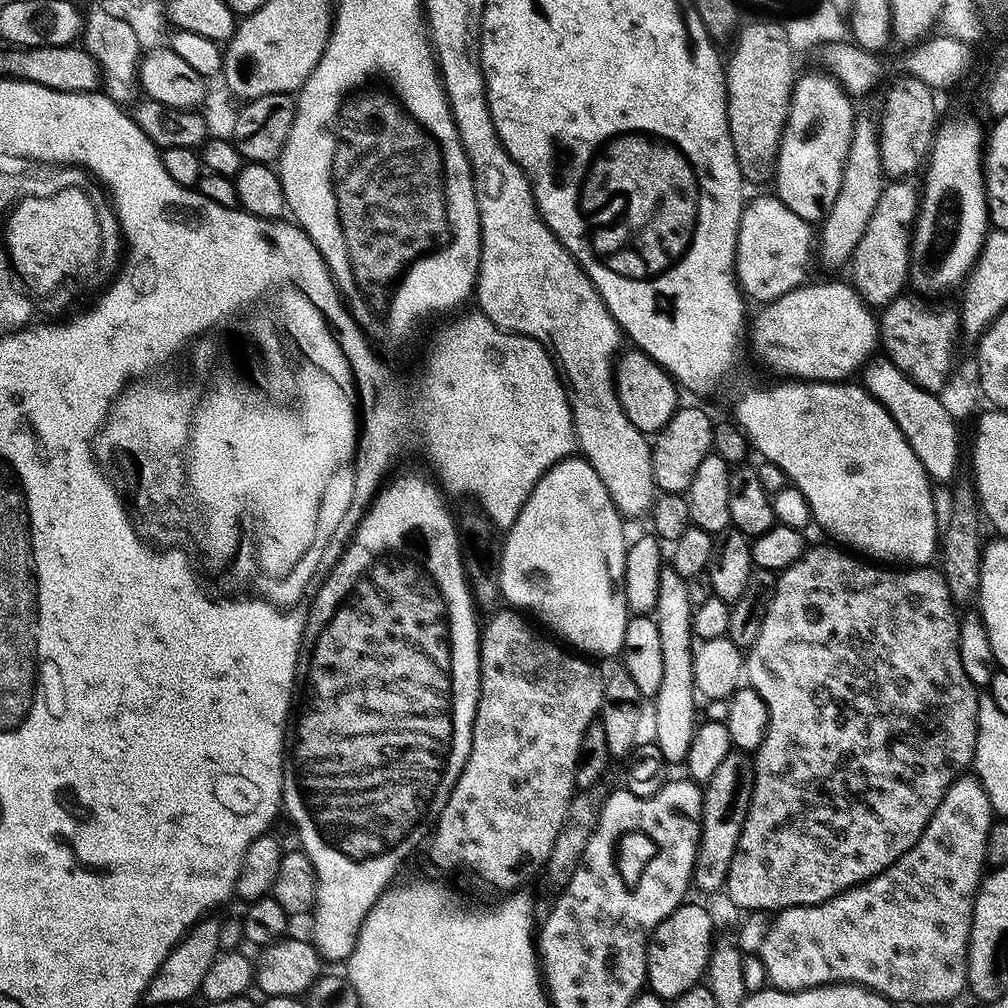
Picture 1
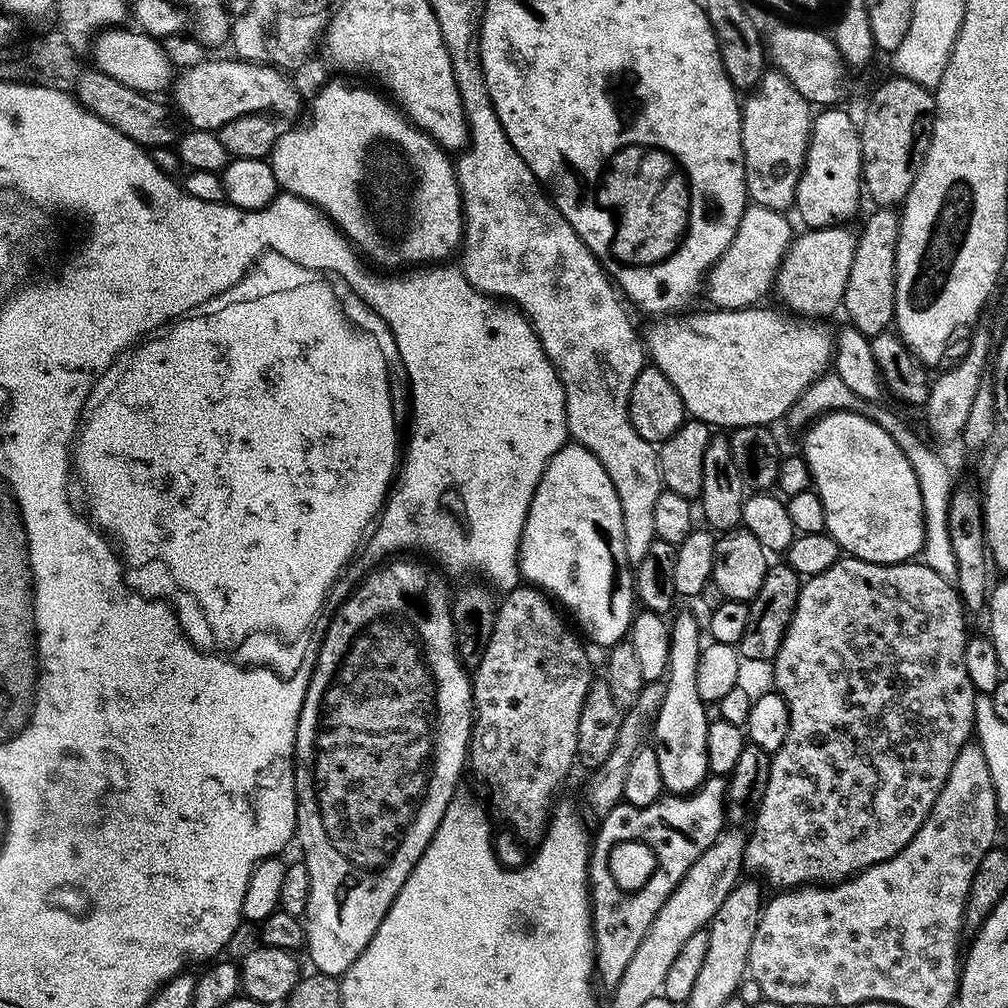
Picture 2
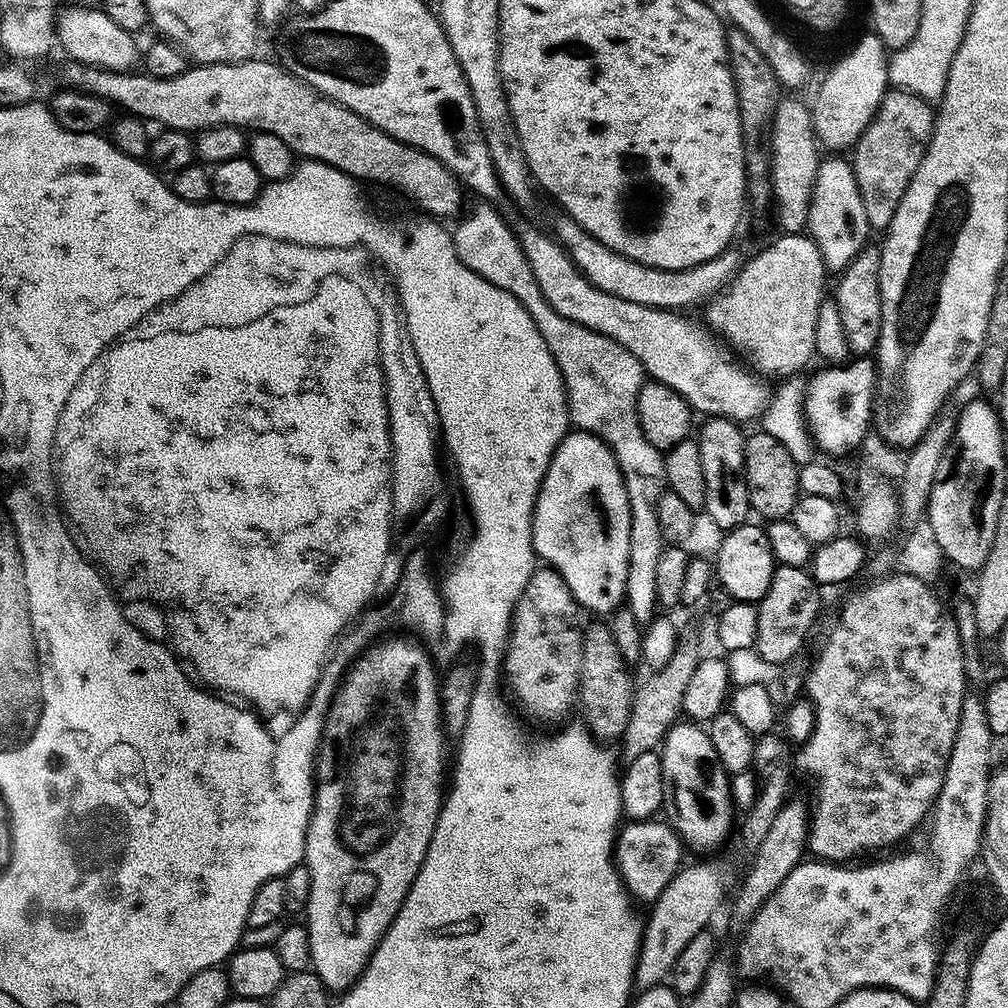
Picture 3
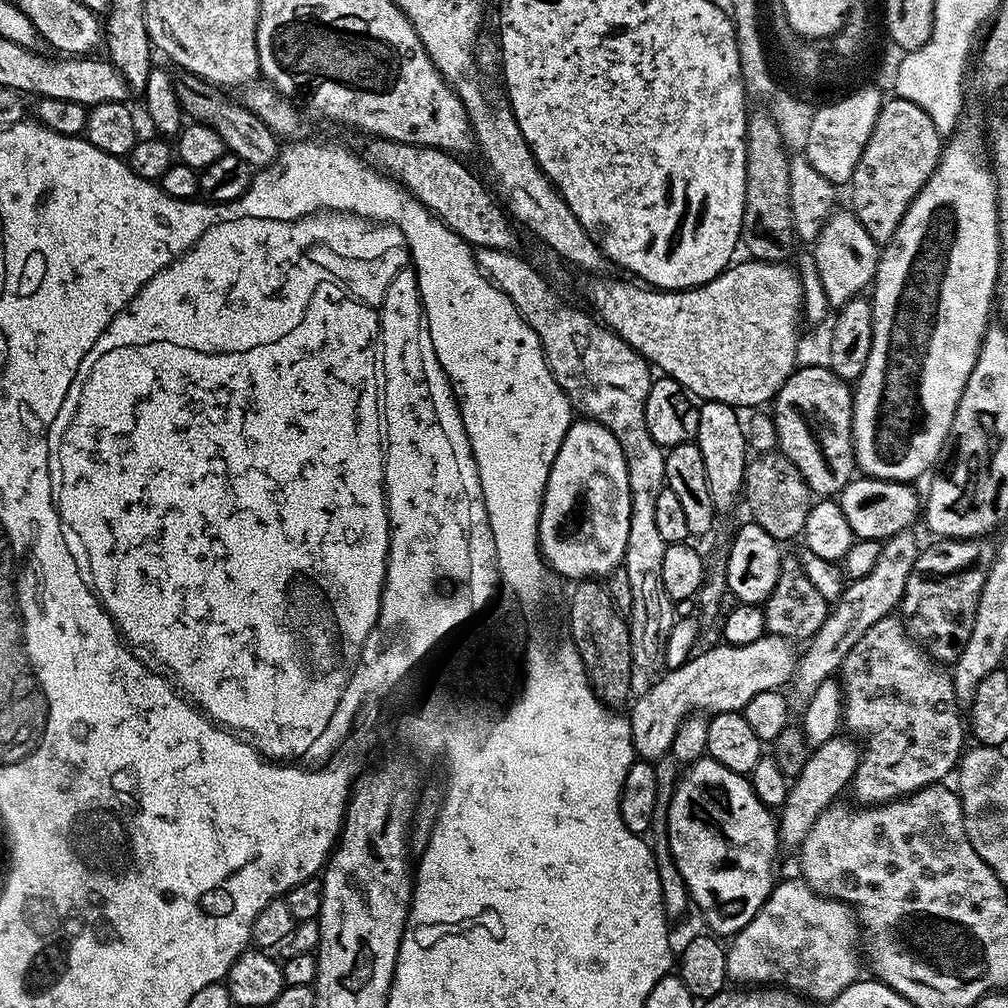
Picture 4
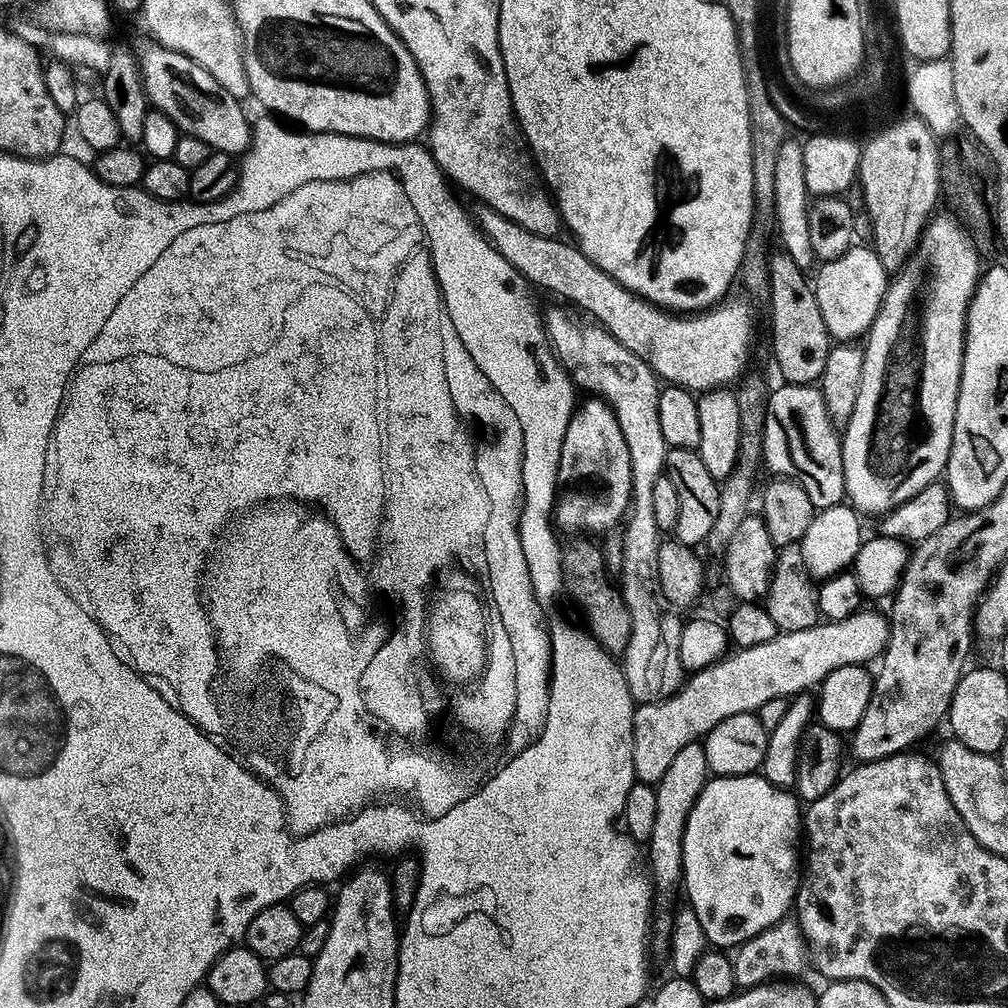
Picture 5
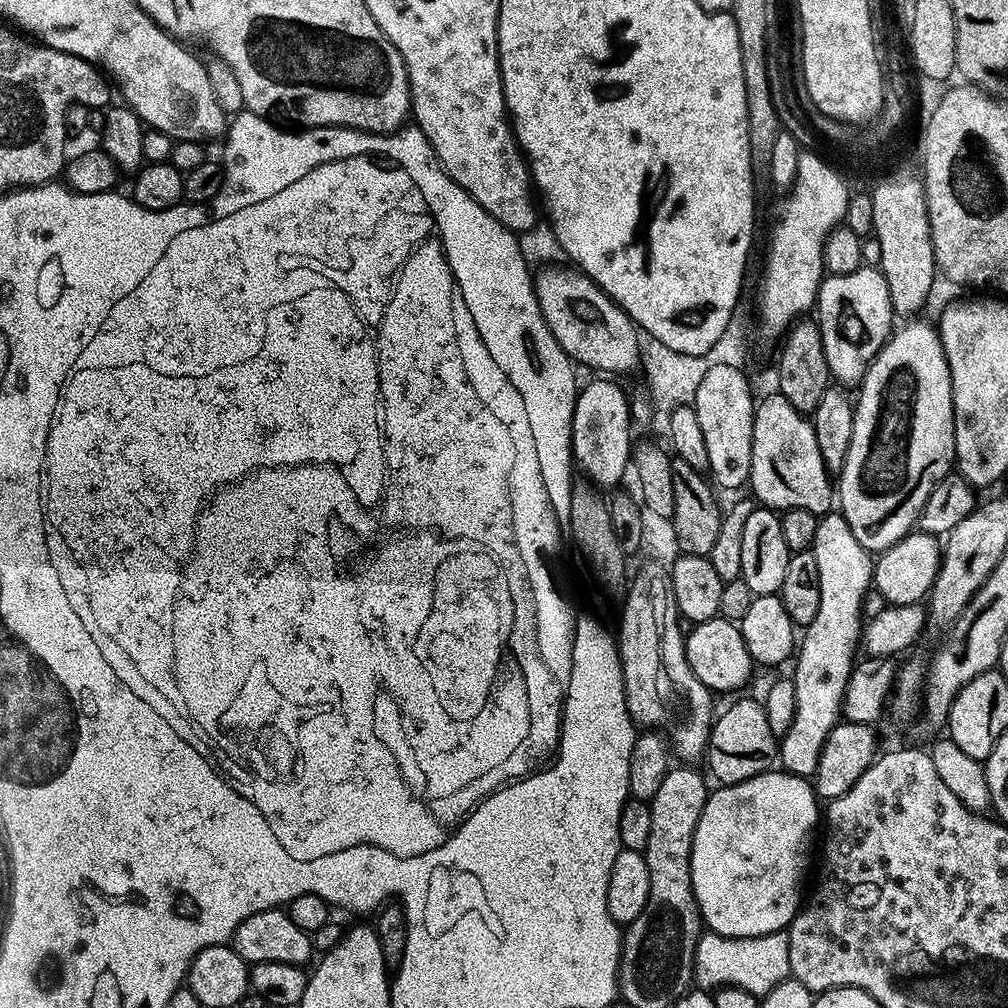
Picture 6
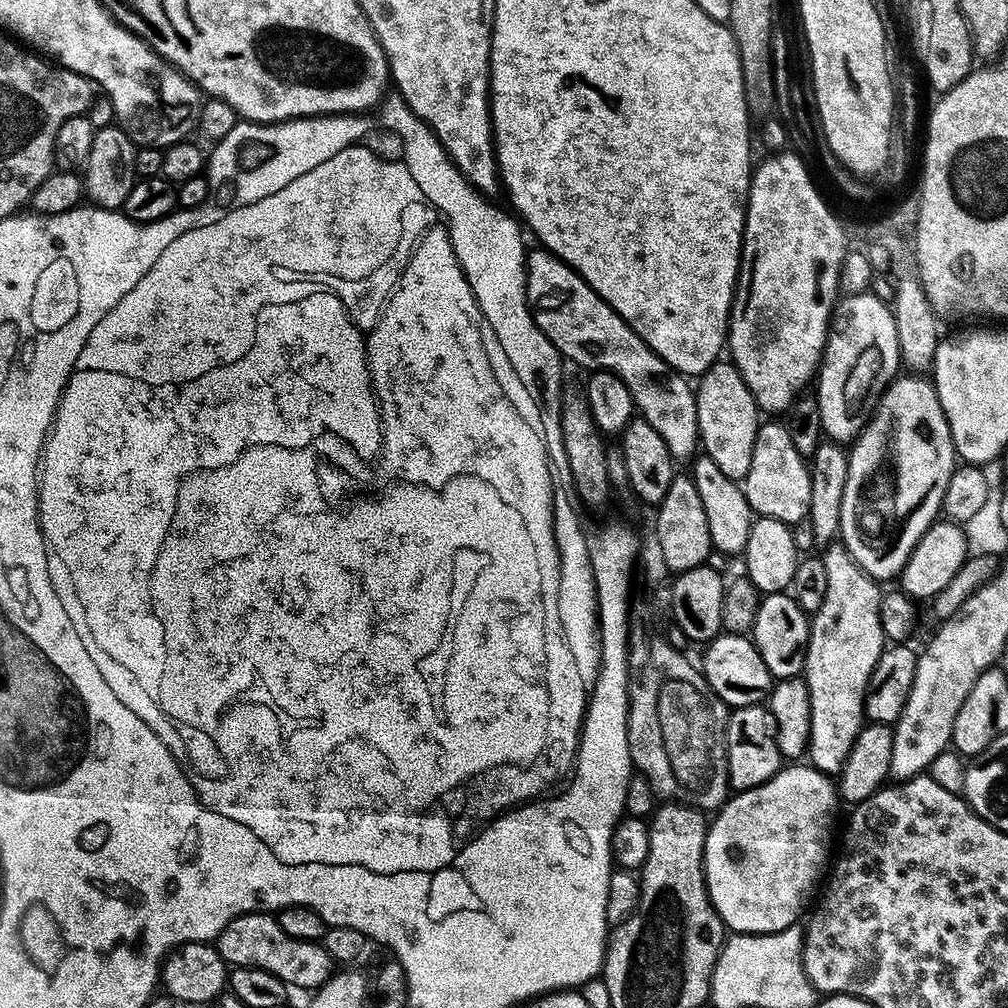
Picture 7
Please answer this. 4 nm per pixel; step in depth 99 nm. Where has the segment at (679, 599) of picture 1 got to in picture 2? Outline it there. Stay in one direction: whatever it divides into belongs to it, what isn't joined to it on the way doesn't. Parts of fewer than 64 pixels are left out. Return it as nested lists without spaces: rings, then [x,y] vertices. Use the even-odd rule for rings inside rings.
[[[688,612],[680,613],[670,626],[669,660],[665,679],[665,696],[656,719],[652,723],[654,741],[652,747],[661,769],[665,791],[671,795],[689,795],[696,791],[709,775],[706,757],[706,730],[709,713],[707,705],[698,694],[697,666],[700,661],[700,628],[697,620]]]

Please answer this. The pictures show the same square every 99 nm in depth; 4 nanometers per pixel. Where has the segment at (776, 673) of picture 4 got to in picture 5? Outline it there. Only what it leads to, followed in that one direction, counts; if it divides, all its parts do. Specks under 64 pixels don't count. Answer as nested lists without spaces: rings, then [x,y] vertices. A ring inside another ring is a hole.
[[[862,608],[842,620],[826,620],[807,630],[777,633],[769,641],[737,649],[734,651],[736,653],[729,653],[708,667],[691,673],[674,695],[657,703],[637,705],[632,727],[634,770],[637,781],[642,784],[656,785],[663,774],[666,774],[666,769],[678,754],[678,750],[704,739],[718,722],[727,717],[759,711],[766,702],[776,697],[790,698],[805,693],[810,690],[808,688],[817,687],[826,674],[832,673],[841,666],[867,665],[870,660],[879,659],[888,644],[890,632],[891,623],[885,613],[882,615],[874,610]]]

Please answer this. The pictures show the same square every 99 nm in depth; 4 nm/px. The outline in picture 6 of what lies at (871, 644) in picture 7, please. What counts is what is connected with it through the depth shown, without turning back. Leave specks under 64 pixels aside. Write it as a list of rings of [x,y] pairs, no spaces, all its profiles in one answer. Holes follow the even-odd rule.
[[[832,510],[818,519],[818,534],[814,534],[814,542],[810,551],[818,558],[818,582],[822,582],[822,606],[818,606],[818,618],[810,622],[804,629],[804,641],[798,644],[798,655],[795,657],[796,673],[791,677],[796,695],[796,713],[790,730],[778,744],[778,760],[783,771],[791,772],[793,776],[805,778],[815,777],[818,758],[824,749],[826,738],[842,720],[844,695],[852,669],[857,663],[855,648],[861,643],[863,600],[868,590],[874,584],[874,556],[867,552],[854,538],[854,530],[846,522],[839,511]]]

